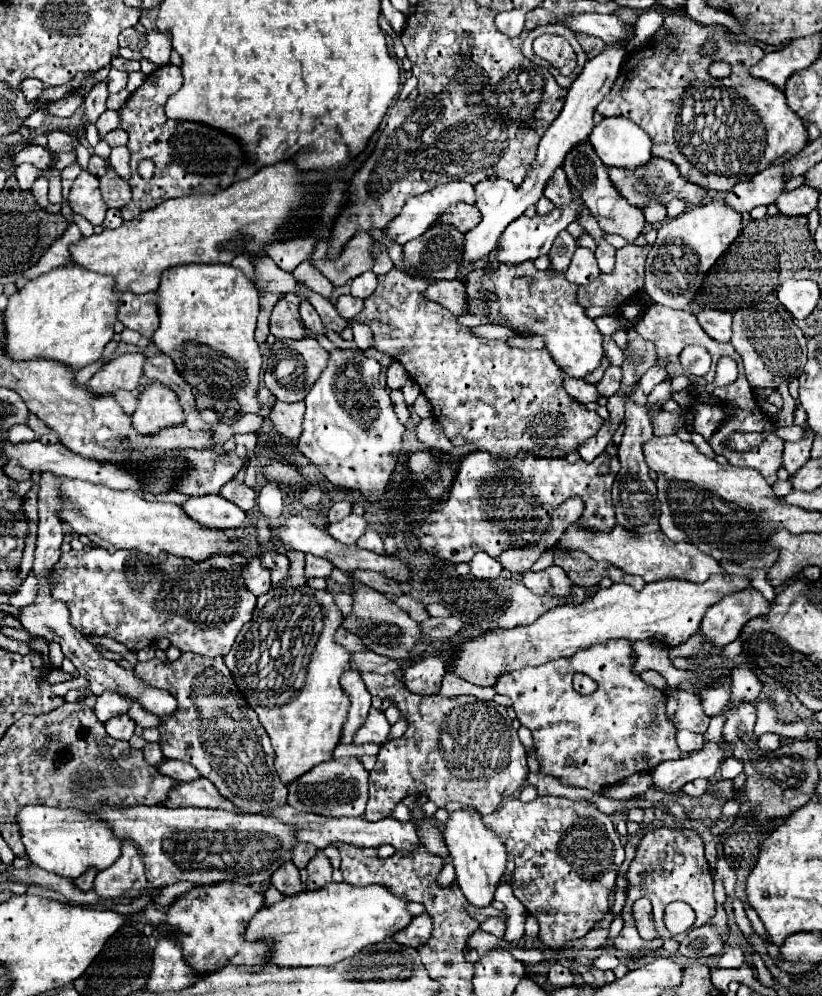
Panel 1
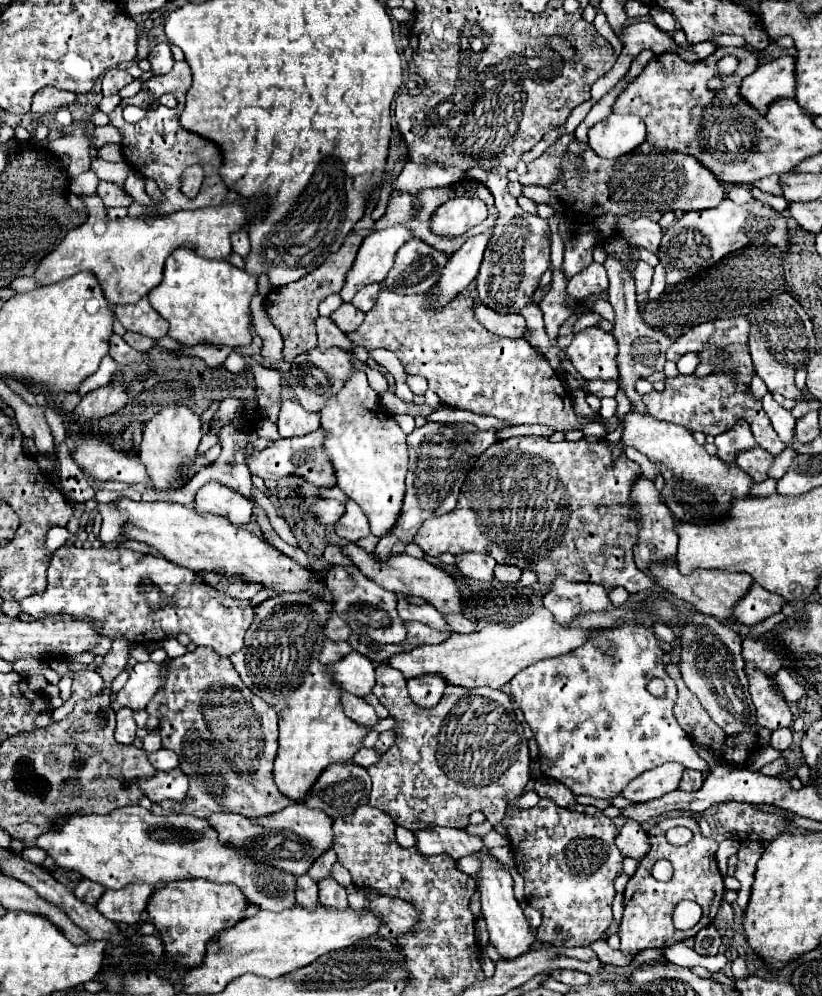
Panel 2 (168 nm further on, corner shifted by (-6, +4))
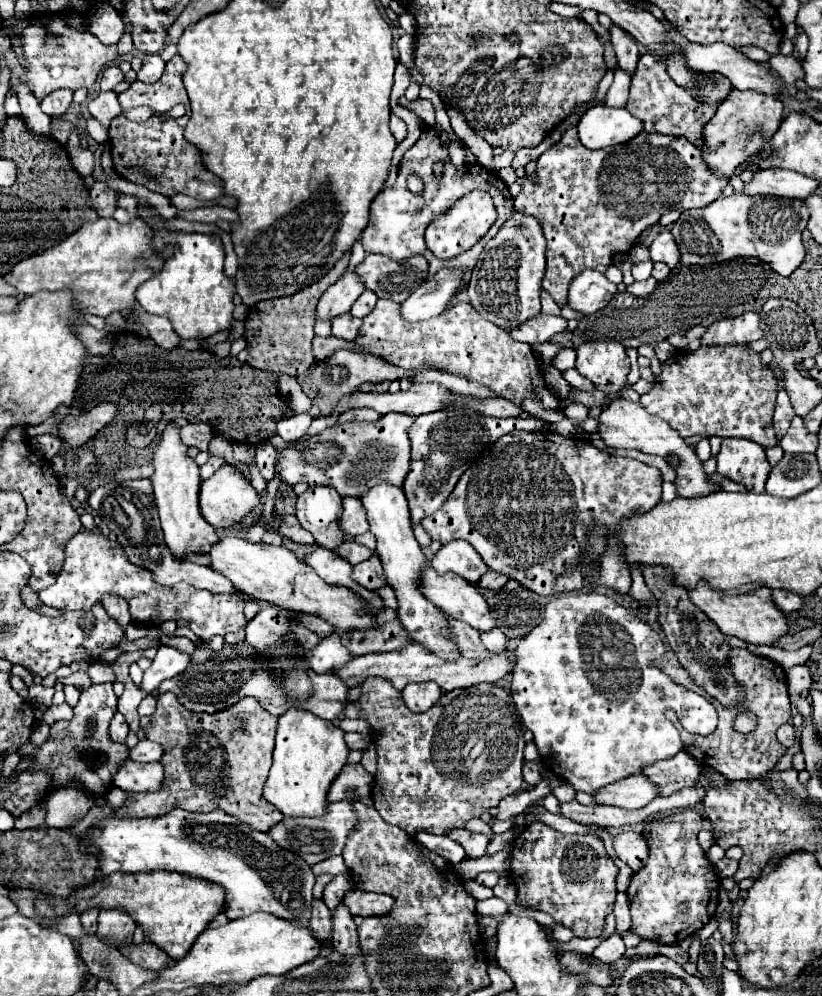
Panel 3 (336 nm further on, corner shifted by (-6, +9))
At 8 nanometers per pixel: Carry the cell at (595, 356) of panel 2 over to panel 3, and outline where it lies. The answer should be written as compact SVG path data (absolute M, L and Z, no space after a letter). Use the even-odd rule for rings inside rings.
M586 342L576 348L576 356L576 370L588 380L592 380L598 390L606 394L616 394L624 386L630 362L626 356L626 348L620 342Z

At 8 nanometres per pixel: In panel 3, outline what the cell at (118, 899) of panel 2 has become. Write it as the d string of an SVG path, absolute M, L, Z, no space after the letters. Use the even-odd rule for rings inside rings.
M100 910L98 916L98 934L118 946L120 942L132 942L132 932L136 928L134 918L124 910Z

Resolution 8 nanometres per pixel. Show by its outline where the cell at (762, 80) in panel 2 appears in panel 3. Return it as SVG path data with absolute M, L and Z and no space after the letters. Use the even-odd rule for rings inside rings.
M732 88L728 98L718 106L714 118L706 124L706 140L702 148L704 158L708 158L708 166L712 166L716 174L730 176L742 162L746 162L756 150L760 150L764 142L772 138L772 134L780 126L782 114L784 106L776 94Z

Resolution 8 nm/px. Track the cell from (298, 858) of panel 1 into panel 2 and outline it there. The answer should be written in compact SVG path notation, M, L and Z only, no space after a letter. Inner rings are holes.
M330 849L330 851L326 851L326 853L310 867L308 875L310 875L316 883L320 883L320 879L326 879L328 875L332 875L332 867L334 867L336 861L338 861L338 857L336 857L336 853Z

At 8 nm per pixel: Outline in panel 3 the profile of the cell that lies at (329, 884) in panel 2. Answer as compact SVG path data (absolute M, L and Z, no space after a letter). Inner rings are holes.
M340 902L332 912L332 946L344 956L354 956L354 952L360 952L356 924L344 902Z

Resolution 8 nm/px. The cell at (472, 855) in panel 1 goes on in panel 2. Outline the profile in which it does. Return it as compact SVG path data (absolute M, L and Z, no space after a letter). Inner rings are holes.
M482 849L476 855L480 855L480 859L482 859L478 891L482 895L482 915L484 915L484 921L488 925L490 943L496 947L496 951L502 955L502 959L518 959L520 955L528 953L532 943L536 941L534 931L532 931L530 923L526 921L526 917L524 917L516 897L514 897L512 877L508 875L508 871L504 871L500 867L500 861L494 859L486 849Z

